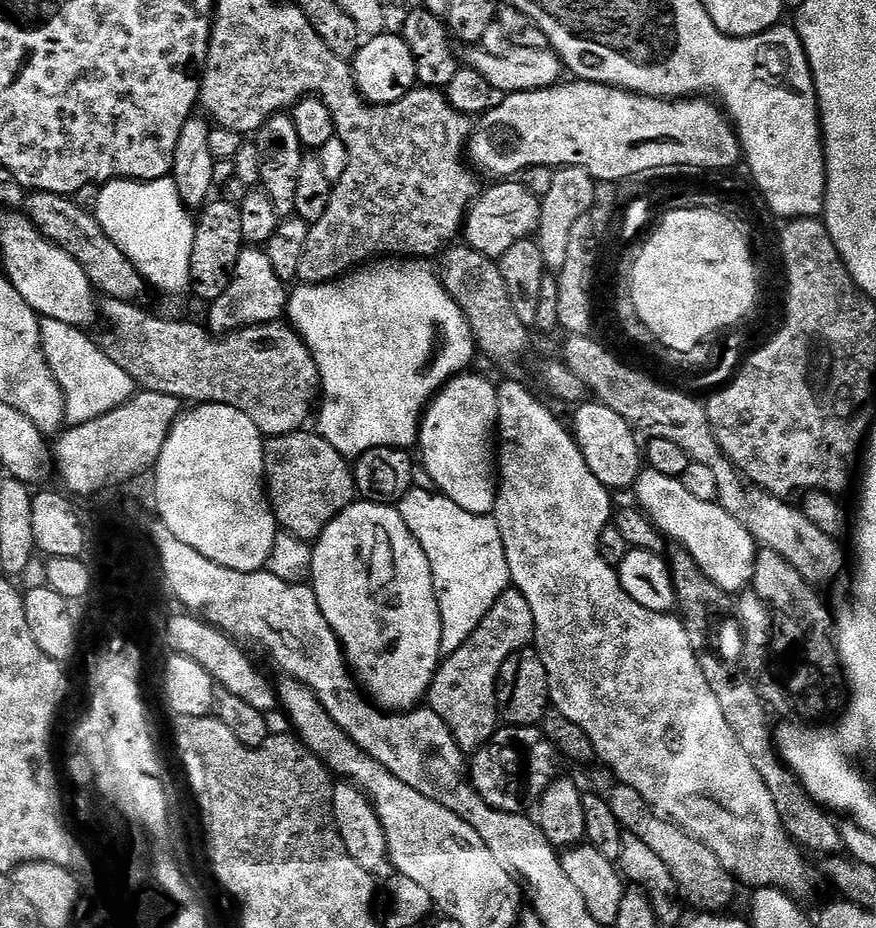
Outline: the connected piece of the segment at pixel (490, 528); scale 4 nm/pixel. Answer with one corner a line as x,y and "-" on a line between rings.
411,488
401,498
399,505
402,518
414,534
414,538
422,546
426,558
430,562
430,570
434,578
434,594
438,598
438,610
442,614
442,646
441,657
454,654
478,630
482,618
490,614
490,606
498,602
498,598
512,584
510,566
506,562
506,550
502,546
502,534
498,530
495,519
492,516
479,516
470,514
470,510
462,510
462,506
454,506
450,498
440,495
439,492

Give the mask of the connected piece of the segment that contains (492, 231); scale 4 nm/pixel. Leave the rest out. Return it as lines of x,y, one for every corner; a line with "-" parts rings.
496,182
493,188
485,187
468,209
464,220
462,236
467,247
478,250
487,256
498,258
514,246
514,242
522,242
535,237
540,231
541,197
530,194
526,186
519,182

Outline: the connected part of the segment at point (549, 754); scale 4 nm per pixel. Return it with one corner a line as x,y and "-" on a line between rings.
500,726
495,736
481,746
472,760
471,784
478,794
491,808
503,812
523,813
524,808
539,805
544,791
557,779
556,747
545,738
539,727
517,728
515,726

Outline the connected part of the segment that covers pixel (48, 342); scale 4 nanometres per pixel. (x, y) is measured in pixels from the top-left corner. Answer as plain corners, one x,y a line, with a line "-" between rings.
44,320
40,326
40,341
44,347
44,358
52,371
52,377
58,382
64,395
64,418
69,425
90,422
94,418
114,410
119,404
127,402
138,388
136,381
130,378
130,374
126,374
126,370
122,370
122,366
115,364
102,351
99,343
95,339
91,340
88,335
89,333
85,329
66,326
62,322
53,320

